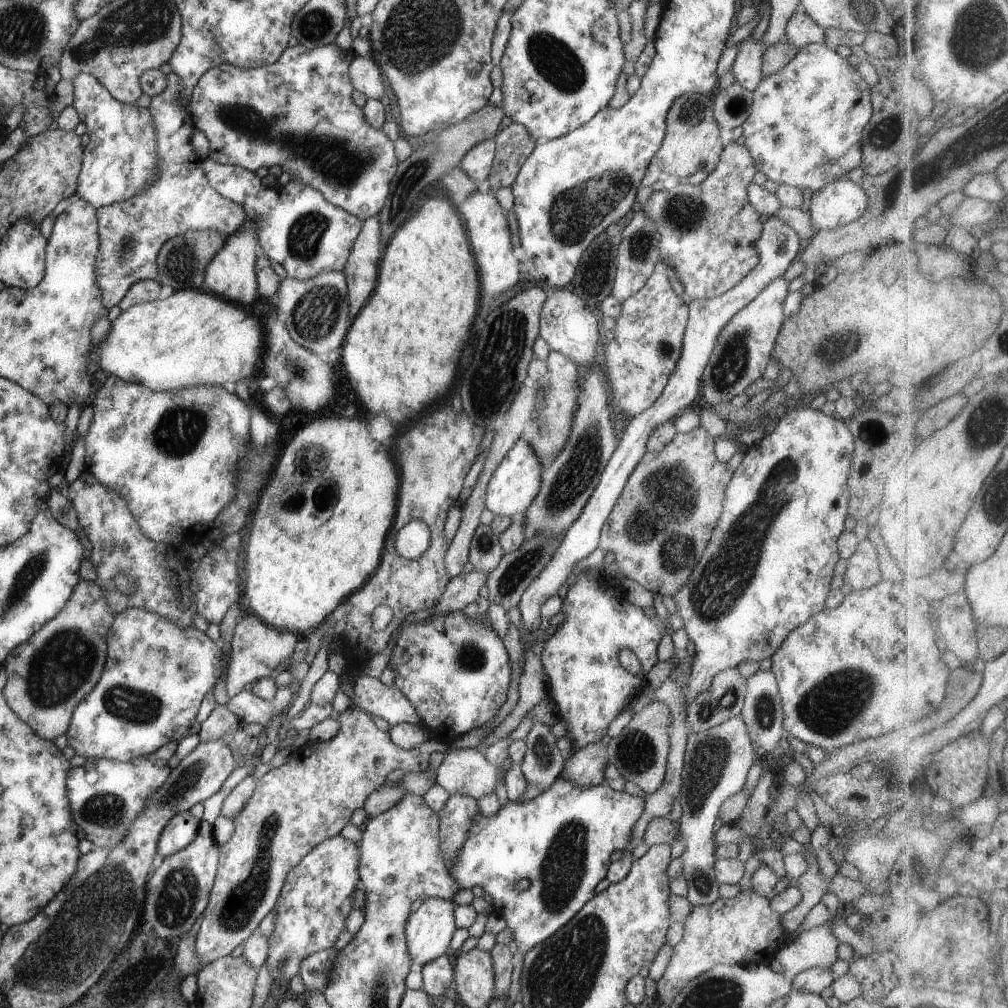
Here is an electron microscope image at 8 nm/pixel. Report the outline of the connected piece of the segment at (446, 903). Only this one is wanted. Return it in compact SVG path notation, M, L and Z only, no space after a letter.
M427 898L423 900L418 910L409 916L405 933L408 952L414 969L423 967L426 963L440 958L443 954L451 954L449 944L454 931L457 929L454 914L455 906L451 899Z

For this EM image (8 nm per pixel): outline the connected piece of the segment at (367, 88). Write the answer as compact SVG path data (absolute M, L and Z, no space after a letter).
M370 54L354 55L349 68L349 77L355 91L368 99L380 99L388 94L382 81L382 69L374 62Z

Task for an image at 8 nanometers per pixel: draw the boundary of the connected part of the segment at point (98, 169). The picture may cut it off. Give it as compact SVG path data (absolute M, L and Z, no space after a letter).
M84 73L73 79L73 92L72 106L78 111L90 136L83 150L78 196L100 208L140 194L156 180L159 162L157 134L150 109L135 103L118 102L99 80Z

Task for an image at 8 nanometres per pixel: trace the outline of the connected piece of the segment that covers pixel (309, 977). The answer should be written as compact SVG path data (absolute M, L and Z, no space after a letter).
M330 947L302 959L299 966L299 974L305 984L305 992L323 991L337 952L336 949Z

